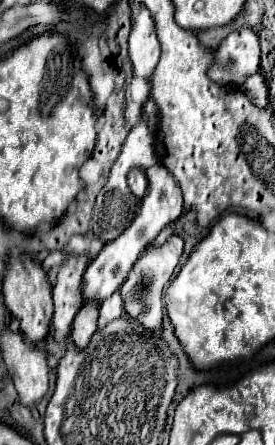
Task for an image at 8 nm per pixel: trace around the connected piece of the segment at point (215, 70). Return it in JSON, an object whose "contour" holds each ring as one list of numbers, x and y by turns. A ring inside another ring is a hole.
{"contour":[[249,27,231,31,215,51,217,61,209,69,209,77,219,85,241,87,245,77,259,73,259,37]]}

